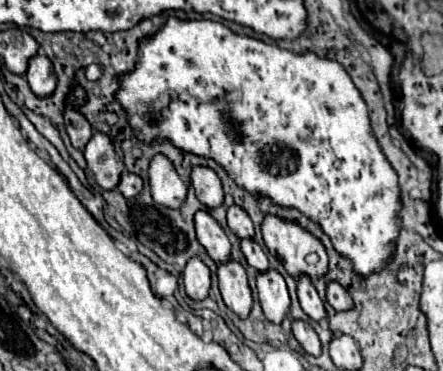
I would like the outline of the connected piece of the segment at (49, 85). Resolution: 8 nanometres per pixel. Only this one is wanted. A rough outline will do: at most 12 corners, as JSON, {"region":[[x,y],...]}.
{"region":[[43,52],[31,58],[25,78],[37,96],[49,96],[57,78]]}

